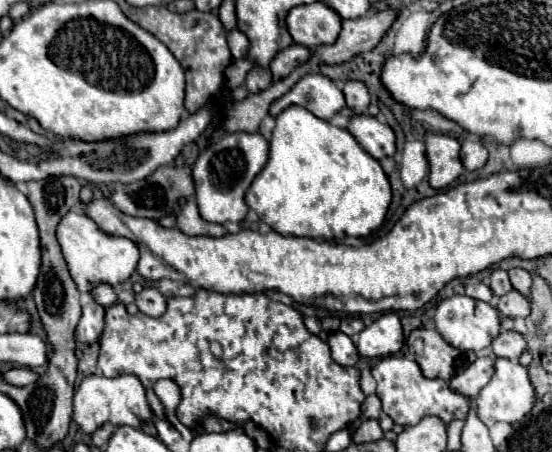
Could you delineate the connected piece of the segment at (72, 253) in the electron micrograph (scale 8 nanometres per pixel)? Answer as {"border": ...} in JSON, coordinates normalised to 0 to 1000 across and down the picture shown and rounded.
{"border":[[[123,469],[105,504],[101,504],[105,535],[112,544],[112,562],[123,580],[123,597],[130,619],[138,624],[141,642],[152,650],[167,650],[167,642],[178,628],[210,633],[236,615],[236,606],[246,597],[250,584],[250,544],[232,527],[207,527],[178,509],[178,500],[145,469]]]}

